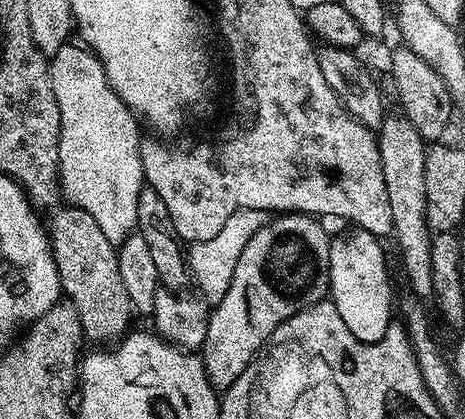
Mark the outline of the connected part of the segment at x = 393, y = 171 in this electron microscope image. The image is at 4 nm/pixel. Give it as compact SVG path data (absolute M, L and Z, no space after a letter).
M389 113L378 131L380 159L382 160L382 177L386 179L386 193L390 199L390 220L396 246L400 249L400 262L404 265L404 274L412 285L411 293L421 300L432 298L434 272L430 272L430 248L434 231L428 227L426 220L426 143L424 137L414 132L414 124L403 113Z

